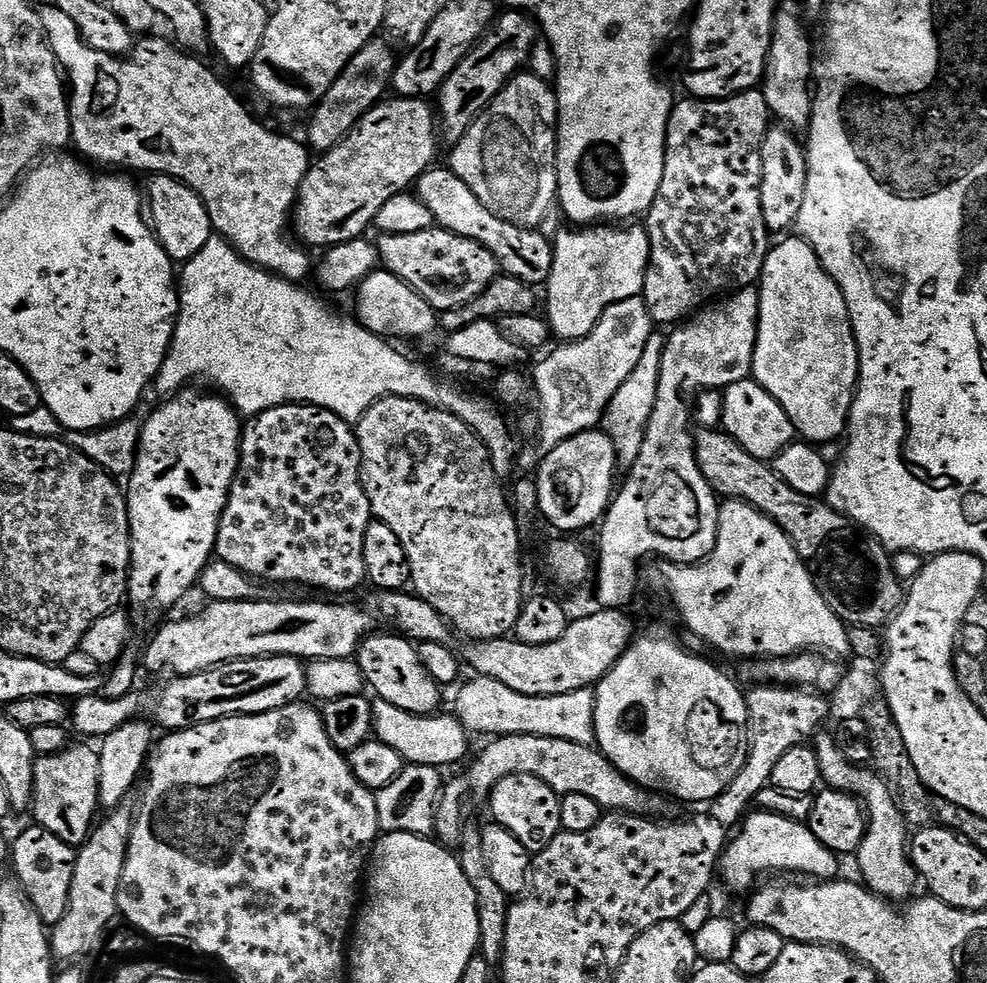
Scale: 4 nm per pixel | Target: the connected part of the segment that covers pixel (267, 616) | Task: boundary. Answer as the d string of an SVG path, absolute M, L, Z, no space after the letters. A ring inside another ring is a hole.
M243 600L242 602L212 602L207 605L209 608L205 612L200 612L196 617L188 616L185 620L176 620L173 624L164 624L156 632L156 637L148 644L148 649L142 656L142 664L152 672L160 672L163 668L169 668L176 676L193 676L196 672L208 672L212 668L217 668L219 664L224 664L228 660L249 660L259 656L296 656L299 660L311 662L313 660L351 660L360 650L360 644L373 631L373 613L367 612L364 608L359 608L356 604L319 604L316 600Z

